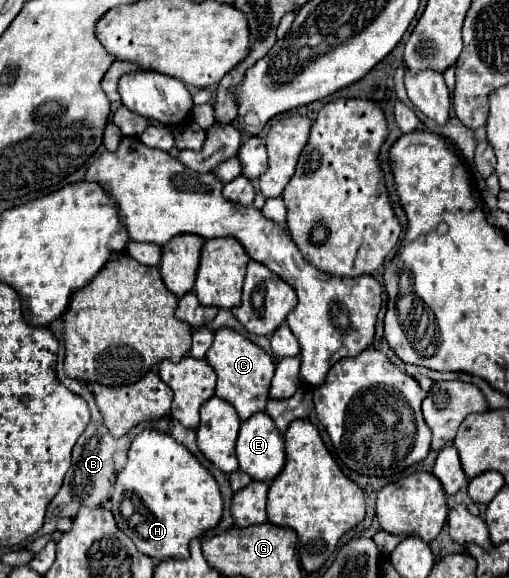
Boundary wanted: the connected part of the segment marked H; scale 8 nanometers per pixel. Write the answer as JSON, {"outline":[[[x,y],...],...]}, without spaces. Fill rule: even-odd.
{"outline":[[[144,429],[132,441],[124,469],[116,473],[110,511],[140,553],[156,561],[186,559],[190,539],[218,525],[222,497],[212,473],[184,445],[162,431]]]}

